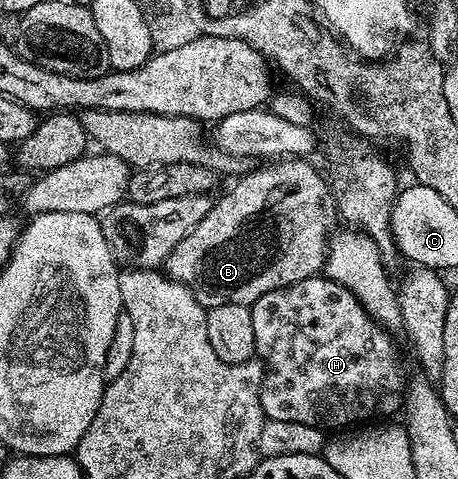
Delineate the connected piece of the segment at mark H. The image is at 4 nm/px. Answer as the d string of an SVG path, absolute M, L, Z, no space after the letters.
M320 274L310 276L293 286L285 286L281 290L273 290L269 294L261 294L257 302L251 305L253 314L253 334L255 353L258 359L264 363L263 385L259 391L261 398L261 410L268 420L277 422L302 422L305 426L322 428L324 430L347 430L352 426L362 425L364 422L375 422L380 418L391 418L396 411L402 409L405 399L405 379L403 372L399 369L399 352L395 349L395 344L391 341L392 333L383 325L378 324L374 318L361 306L361 302L345 286L327 279L326 275Z

